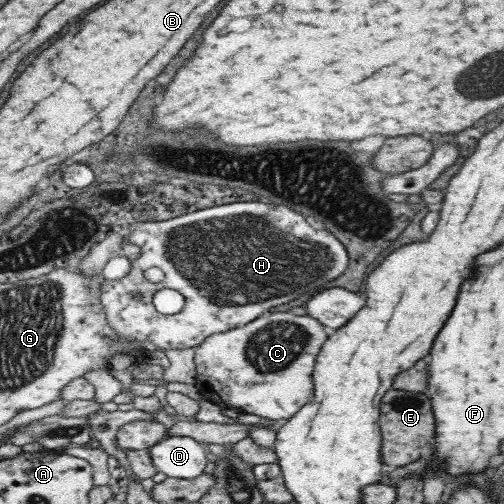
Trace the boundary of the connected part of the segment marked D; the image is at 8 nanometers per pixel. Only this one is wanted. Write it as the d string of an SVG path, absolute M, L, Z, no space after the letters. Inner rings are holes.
M169 436L148 449L156 470L172 478L196 478L211 459L206 445L190 436Z

